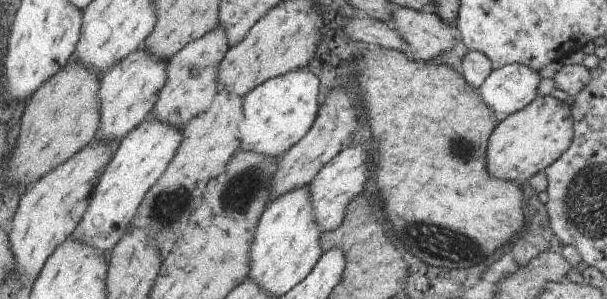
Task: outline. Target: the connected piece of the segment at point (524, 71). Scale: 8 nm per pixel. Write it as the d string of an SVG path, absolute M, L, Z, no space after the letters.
M512 64L492 71L480 88L484 103L500 120L528 107L537 98L539 70L528 65Z

